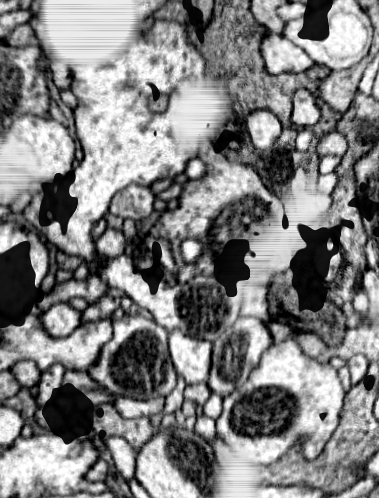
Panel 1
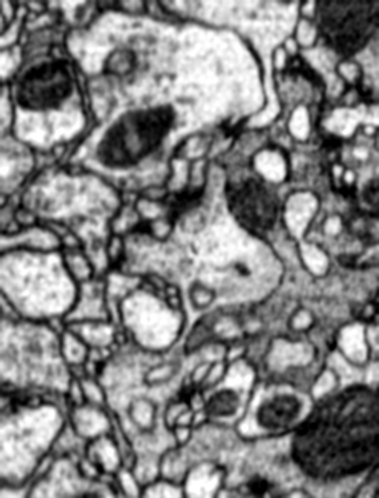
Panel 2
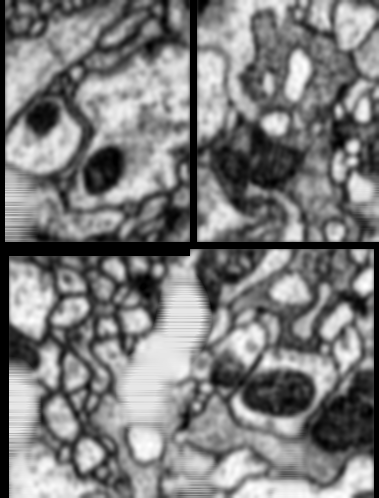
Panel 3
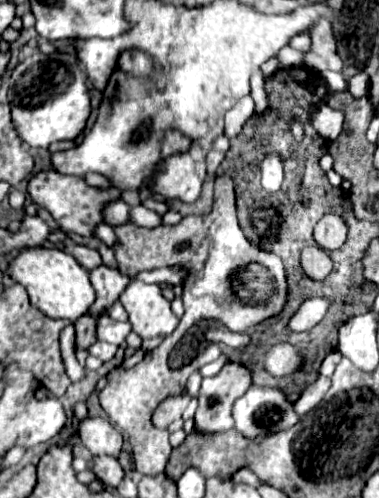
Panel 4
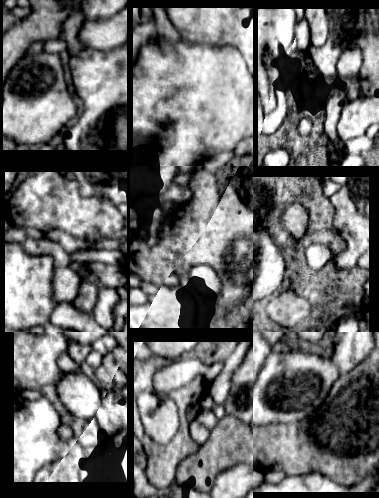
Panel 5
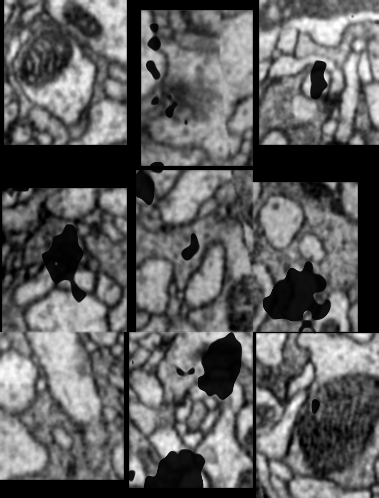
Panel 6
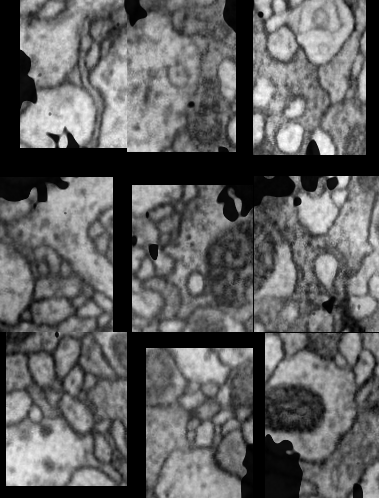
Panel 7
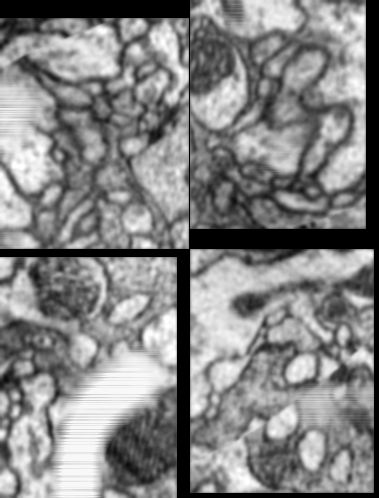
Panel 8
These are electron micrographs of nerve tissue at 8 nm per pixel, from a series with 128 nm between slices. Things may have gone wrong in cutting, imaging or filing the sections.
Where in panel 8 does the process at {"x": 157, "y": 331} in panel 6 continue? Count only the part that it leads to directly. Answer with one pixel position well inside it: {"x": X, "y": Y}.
{"x": 152, "y": 89}

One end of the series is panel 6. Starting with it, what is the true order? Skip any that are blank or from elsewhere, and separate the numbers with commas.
6, 8, 4, 2, 5, 3, 7, 1

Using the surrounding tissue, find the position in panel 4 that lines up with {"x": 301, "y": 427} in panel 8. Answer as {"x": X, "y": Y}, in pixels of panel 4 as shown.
{"x": 289, "y": 197}

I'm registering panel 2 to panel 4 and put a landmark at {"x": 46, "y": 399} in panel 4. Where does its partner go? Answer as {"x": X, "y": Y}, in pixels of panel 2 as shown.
{"x": 47, "y": 403}

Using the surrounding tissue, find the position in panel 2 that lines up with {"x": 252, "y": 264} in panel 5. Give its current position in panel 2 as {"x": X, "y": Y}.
{"x": 242, "y": 275}

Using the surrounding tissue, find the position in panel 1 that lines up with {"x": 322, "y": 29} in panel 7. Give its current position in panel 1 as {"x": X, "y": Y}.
{"x": 346, "y": 42}

